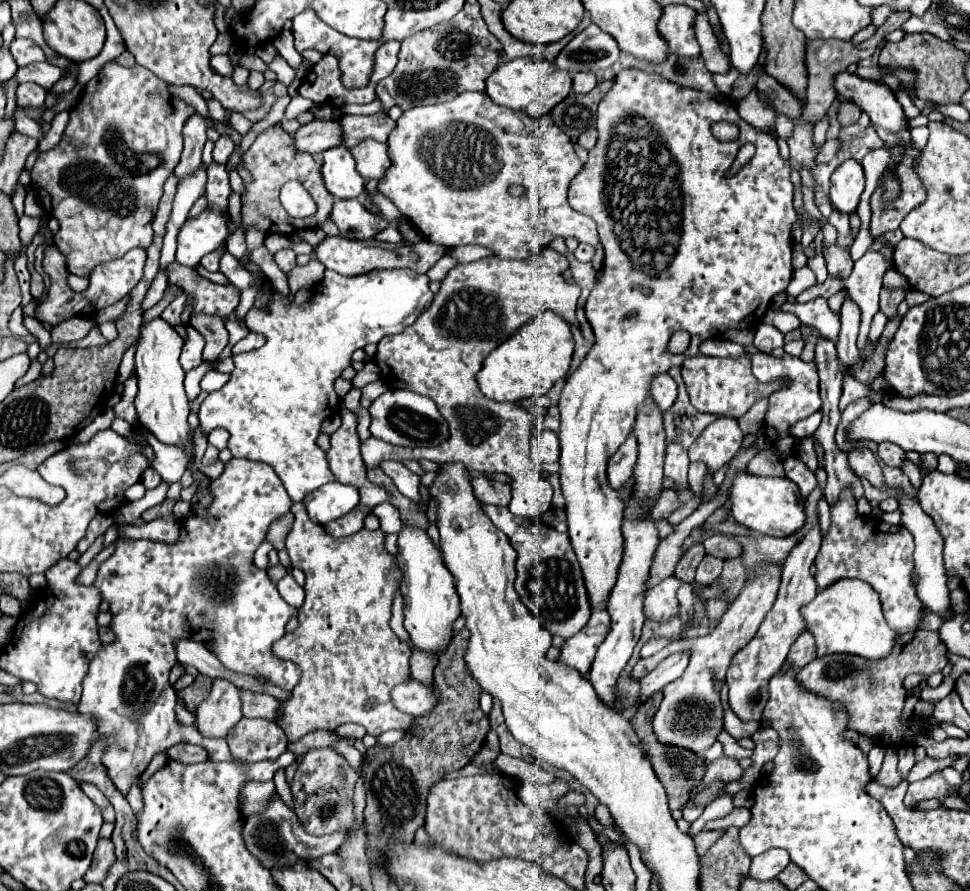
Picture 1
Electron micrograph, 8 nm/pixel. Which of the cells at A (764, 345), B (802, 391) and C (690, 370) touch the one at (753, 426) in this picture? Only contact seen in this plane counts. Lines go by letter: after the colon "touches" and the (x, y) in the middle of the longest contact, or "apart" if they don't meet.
A: apart
B: touches (766, 411)
C: touches (752, 405)

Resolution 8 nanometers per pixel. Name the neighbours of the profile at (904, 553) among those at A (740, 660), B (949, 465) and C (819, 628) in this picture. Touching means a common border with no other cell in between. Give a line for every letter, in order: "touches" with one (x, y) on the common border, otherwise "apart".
A: touches (818, 551)
B: apart
C: touches (876, 594)

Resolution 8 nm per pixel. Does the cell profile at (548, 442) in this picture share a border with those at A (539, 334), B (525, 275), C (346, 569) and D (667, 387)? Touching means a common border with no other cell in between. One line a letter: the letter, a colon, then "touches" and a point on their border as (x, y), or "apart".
A: apart
B: touches (532, 437)
C: apart
D: apart

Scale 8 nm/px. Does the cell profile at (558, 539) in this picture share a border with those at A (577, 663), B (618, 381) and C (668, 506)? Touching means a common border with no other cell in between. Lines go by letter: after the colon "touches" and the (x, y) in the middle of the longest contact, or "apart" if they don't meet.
A: touches (582, 627)
B: touches (581, 570)
C: apart

